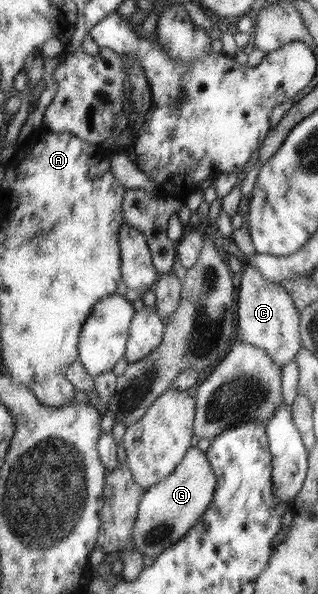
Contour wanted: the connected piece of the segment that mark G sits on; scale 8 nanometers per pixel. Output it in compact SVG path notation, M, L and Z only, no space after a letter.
M190 447L174 474L145 490L134 522L134 548L145 556L156 558L179 542L209 510L216 486L217 476L206 452Z

